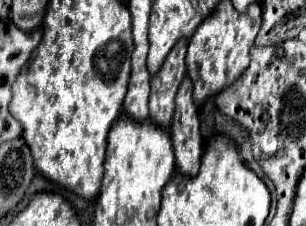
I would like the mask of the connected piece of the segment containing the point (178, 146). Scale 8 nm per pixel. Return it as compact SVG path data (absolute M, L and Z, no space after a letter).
M185 77L177 91L177 107L171 123L171 143L175 151L177 171L195 177L203 155L203 139L199 131L197 107L191 97L191 79Z

